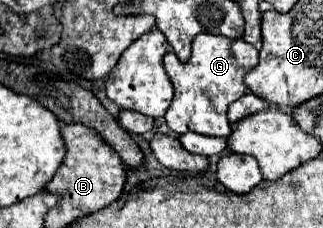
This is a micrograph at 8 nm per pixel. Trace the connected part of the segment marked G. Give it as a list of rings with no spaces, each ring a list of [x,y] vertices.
[[[197,34],[193,38],[193,52],[187,62],[181,62],[175,52],[163,58],[165,72],[173,84],[173,100],[167,108],[165,122],[177,132],[197,132],[205,136],[229,136],[231,124],[227,120],[227,106],[247,92],[243,76],[259,62],[255,46],[245,40],[231,40],[213,34]]]

